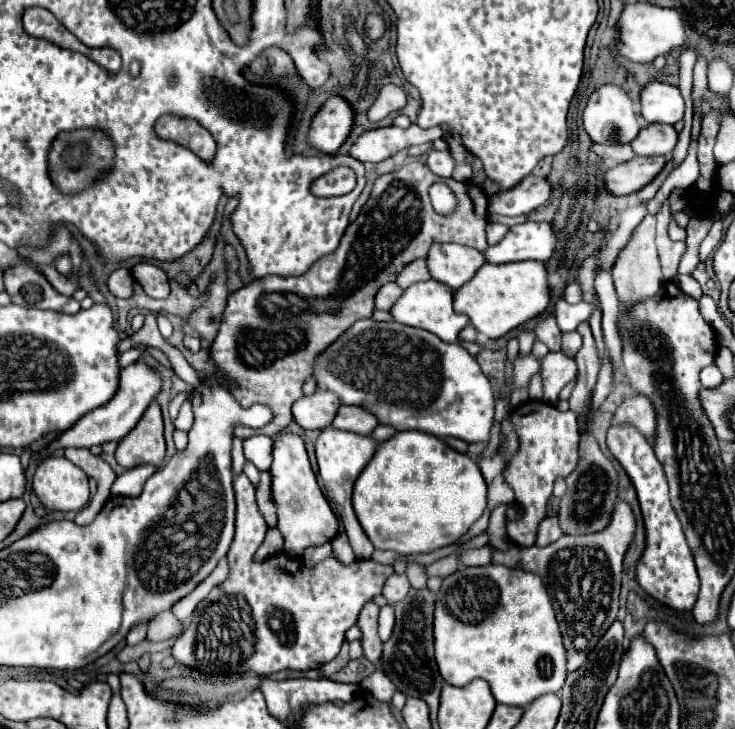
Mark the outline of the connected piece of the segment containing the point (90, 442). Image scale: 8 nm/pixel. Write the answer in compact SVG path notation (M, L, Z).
M133 362L133 364L129 364L127 368L121 370L119 390L113 396L113 400L107 402L105 406L89 412L81 420L77 420L77 424L73 424L73 428L65 430L61 434L61 438L57 438L55 442L51 442L51 446L45 452L51 452L55 448L91 448L95 444L123 440L135 428L135 424L141 420L143 412L155 400L155 396L159 394L161 386L163 386L163 380L161 380L159 370L147 366L145 362Z

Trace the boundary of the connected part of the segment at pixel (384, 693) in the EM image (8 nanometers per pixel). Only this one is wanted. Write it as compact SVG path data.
M375 670L371 676L367 676L363 682L361 682L361 688L371 692L377 700L383 700L383 702L391 702L391 696L395 692L395 686L391 684L391 680L383 674L383 670Z

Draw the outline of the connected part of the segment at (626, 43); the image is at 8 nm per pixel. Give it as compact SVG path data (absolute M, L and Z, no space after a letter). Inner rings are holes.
M643 2L625 4L615 28L617 28L617 44L615 44L617 54L635 64L649 64L659 54L667 54L671 48L685 46L685 40L687 40L677 10L659 8Z

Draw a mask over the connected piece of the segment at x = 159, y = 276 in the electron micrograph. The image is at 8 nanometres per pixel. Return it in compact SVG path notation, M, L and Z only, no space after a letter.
M139 262L133 266L131 274L143 286L147 296L151 296L151 298L167 298L169 296L169 278L159 266L149 264L149 262Z

